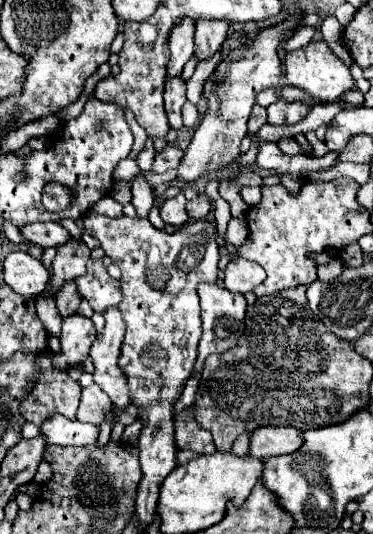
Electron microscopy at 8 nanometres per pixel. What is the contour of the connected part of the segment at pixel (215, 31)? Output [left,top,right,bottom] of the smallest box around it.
[197,20,229,58]

